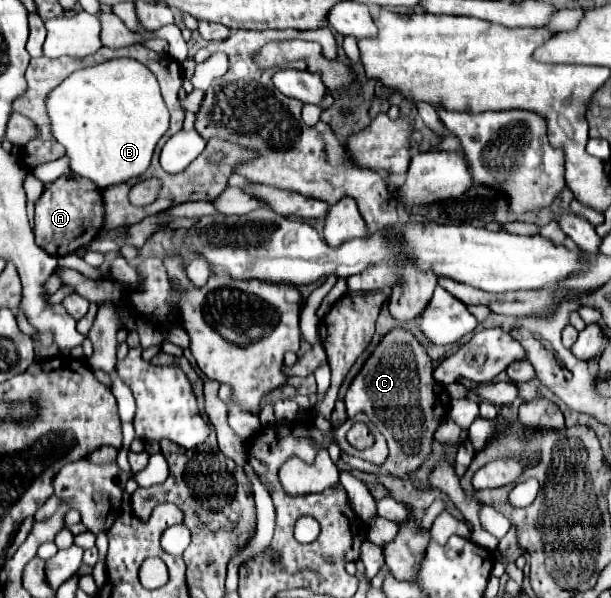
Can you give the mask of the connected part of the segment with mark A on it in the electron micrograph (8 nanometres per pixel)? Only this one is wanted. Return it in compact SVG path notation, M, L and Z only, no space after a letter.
M74 175L58 177L54 183L44 187L44 193L36 201L36 217L34 217L34 233L36 245L50 255L62 257L76 253L80 247L88 247L100 233L104 225L104 203L102 191L86 181L86 191L78 187L76 181L82 181Z

